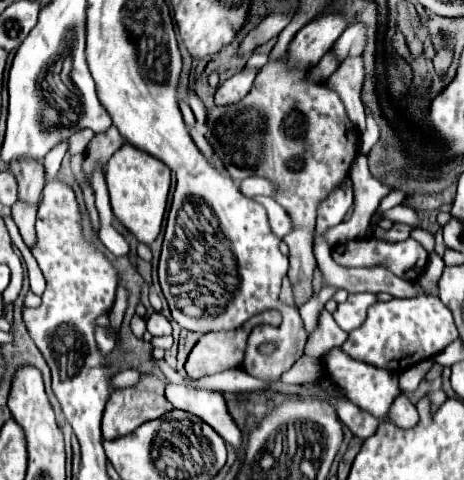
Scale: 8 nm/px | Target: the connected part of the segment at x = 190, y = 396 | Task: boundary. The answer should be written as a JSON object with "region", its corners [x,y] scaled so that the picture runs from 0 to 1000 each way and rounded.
{"region":[[[360,800],[360,833],[390,854],[403,854],[420,867],[429,867],[438,879],[455,883],[455,892],[463,892],[476,913],[494,925],[506,929],[511,946],[524,950],[519,938],[519,900],[506,883],[506,875],[498,871],[485,829],[476,817],[450,817],[450,813],[412,813],[399,804],[377,804],[377,800]]]}

